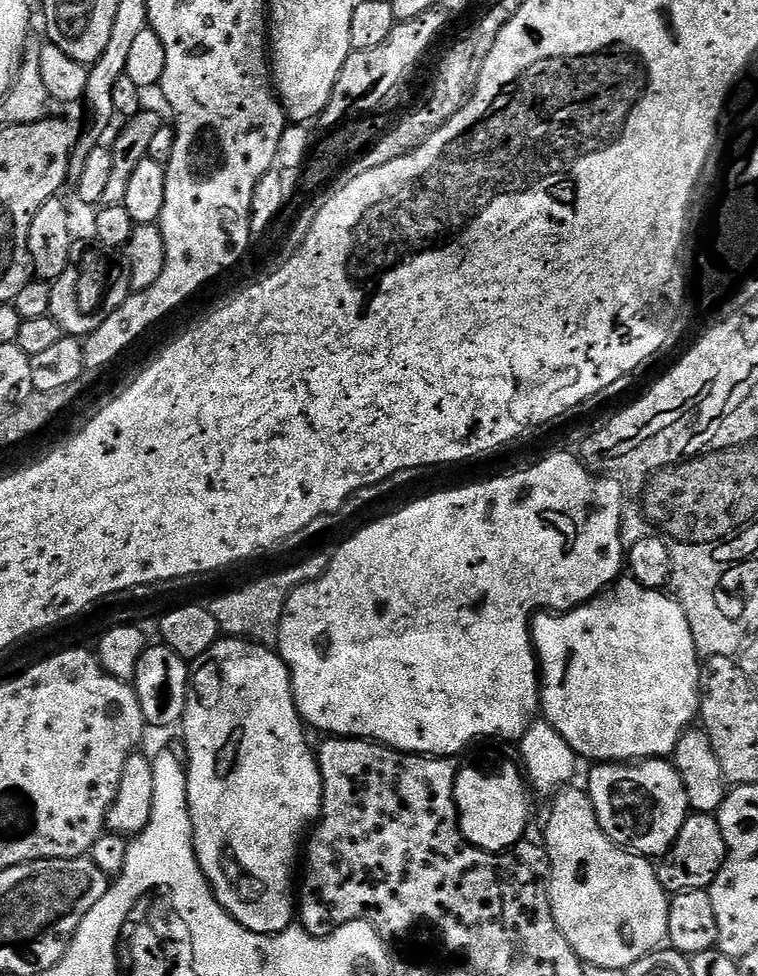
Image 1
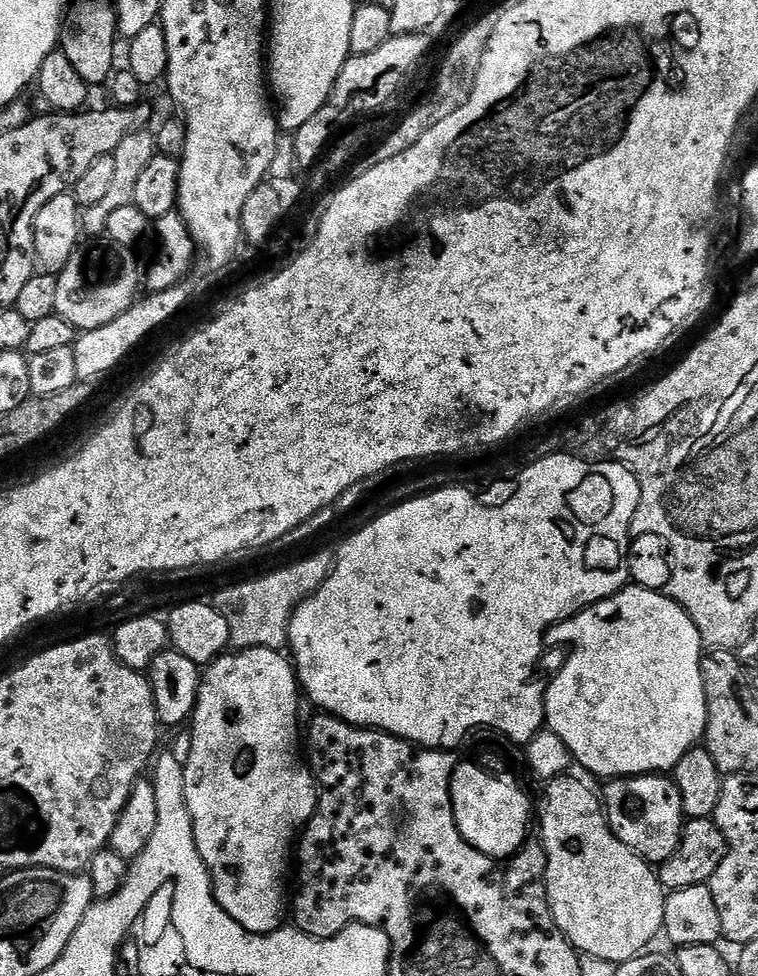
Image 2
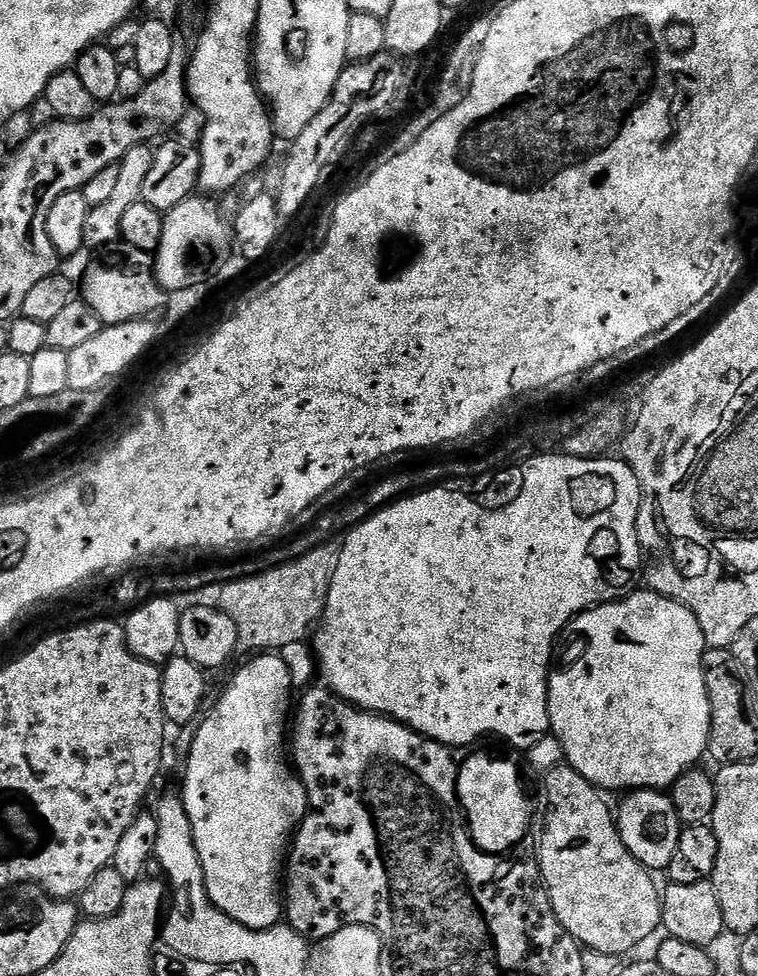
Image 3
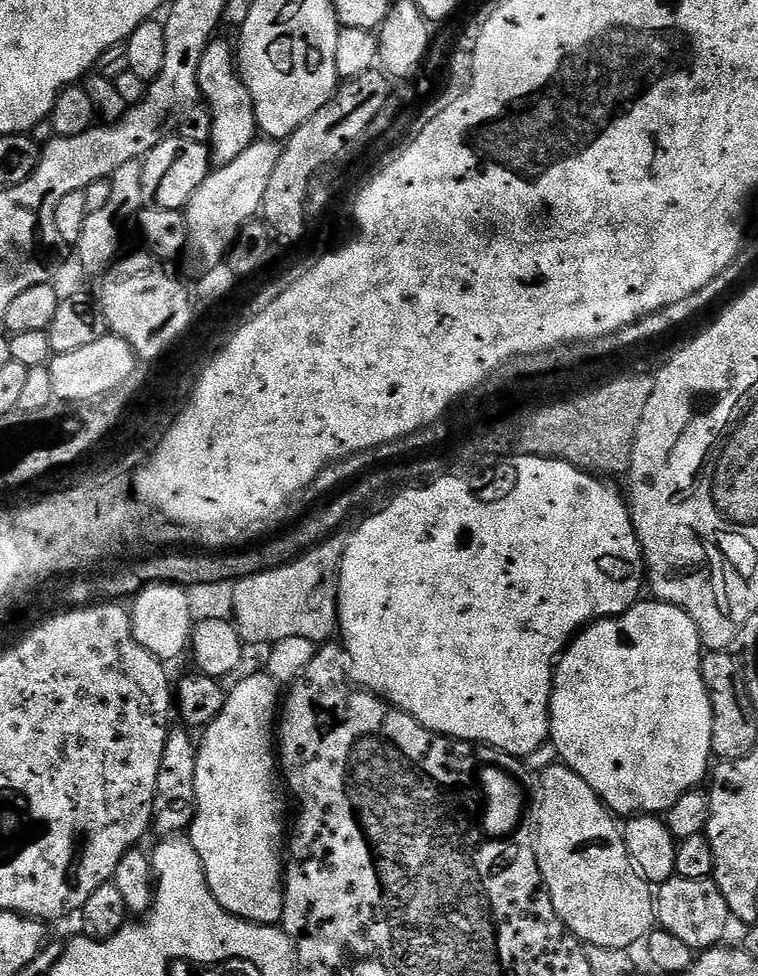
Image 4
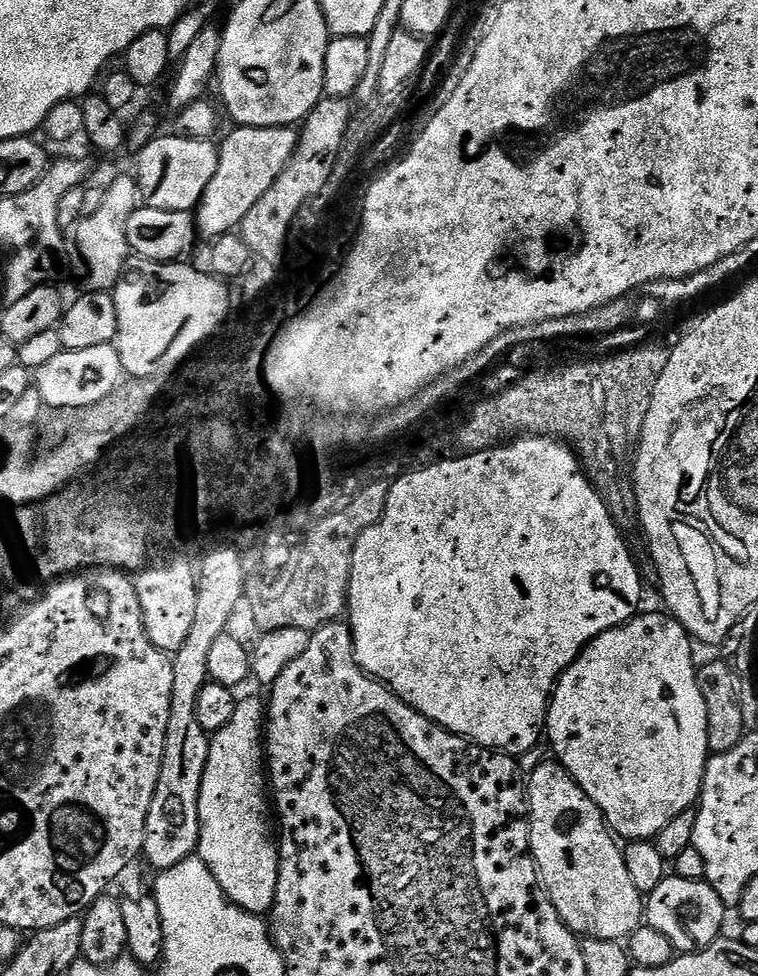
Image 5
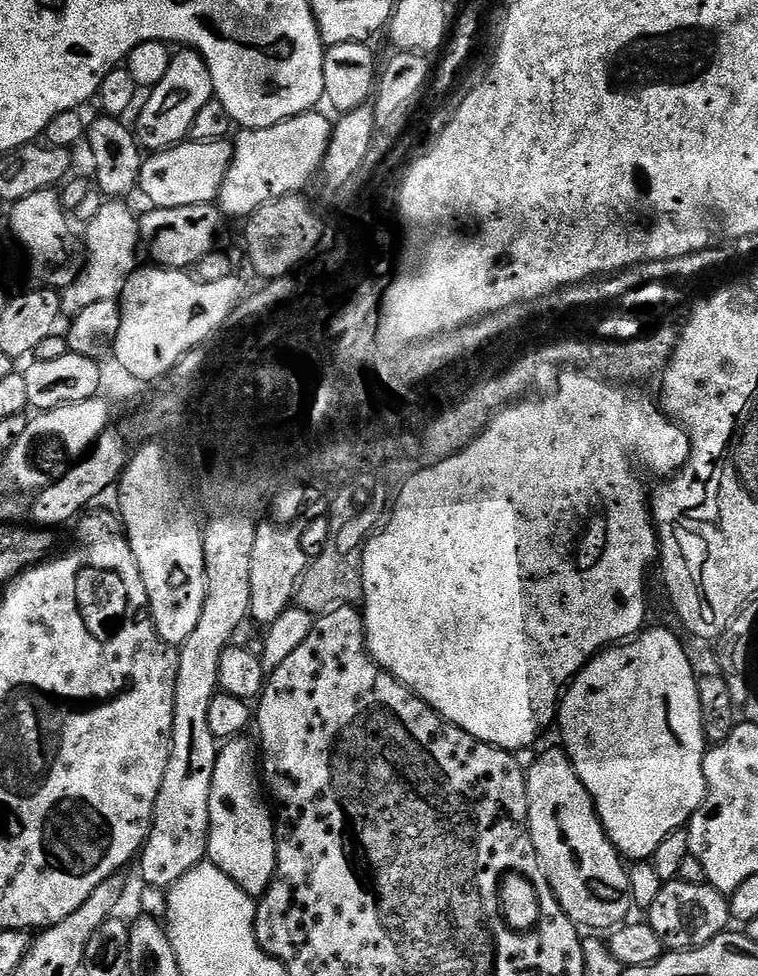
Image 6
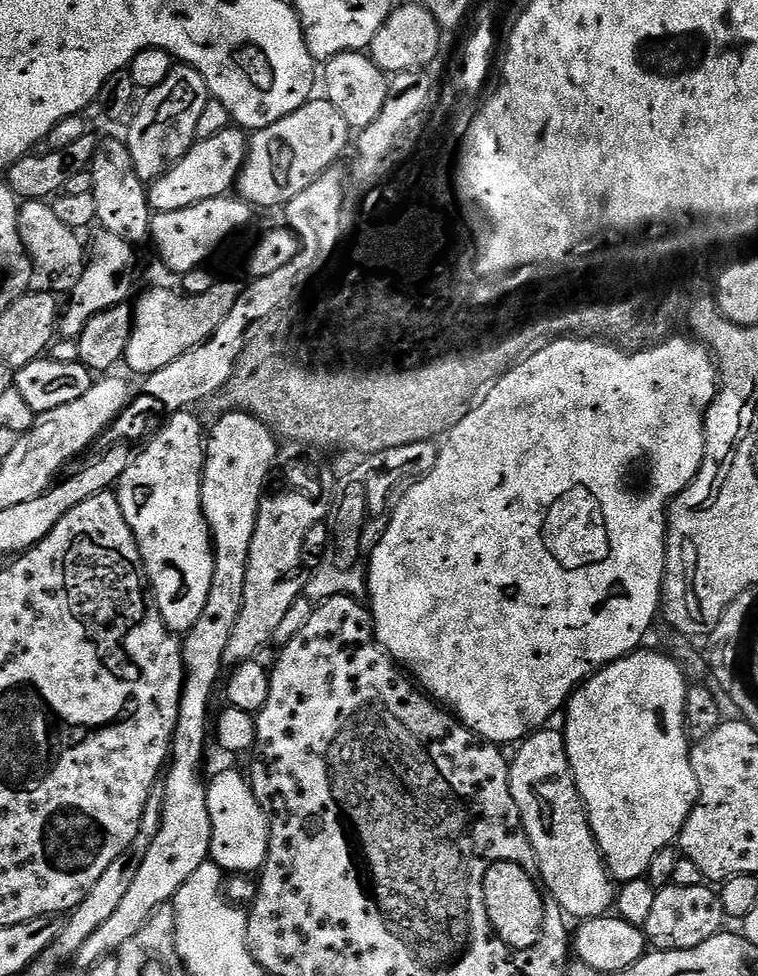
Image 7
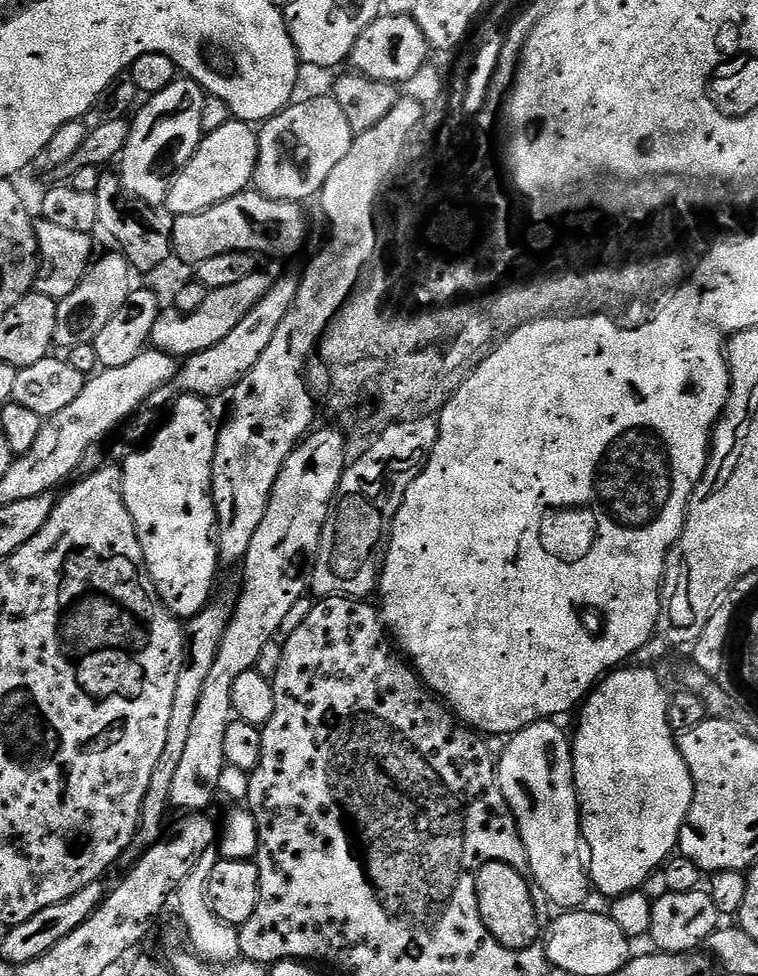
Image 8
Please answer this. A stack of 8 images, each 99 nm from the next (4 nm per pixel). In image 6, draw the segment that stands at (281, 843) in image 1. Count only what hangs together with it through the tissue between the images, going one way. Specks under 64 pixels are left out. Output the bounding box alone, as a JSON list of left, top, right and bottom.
[207,738,276,898]

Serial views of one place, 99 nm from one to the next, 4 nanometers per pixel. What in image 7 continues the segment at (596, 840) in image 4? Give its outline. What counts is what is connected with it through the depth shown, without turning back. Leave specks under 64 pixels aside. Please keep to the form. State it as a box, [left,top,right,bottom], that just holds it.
[510,730,618,922]

